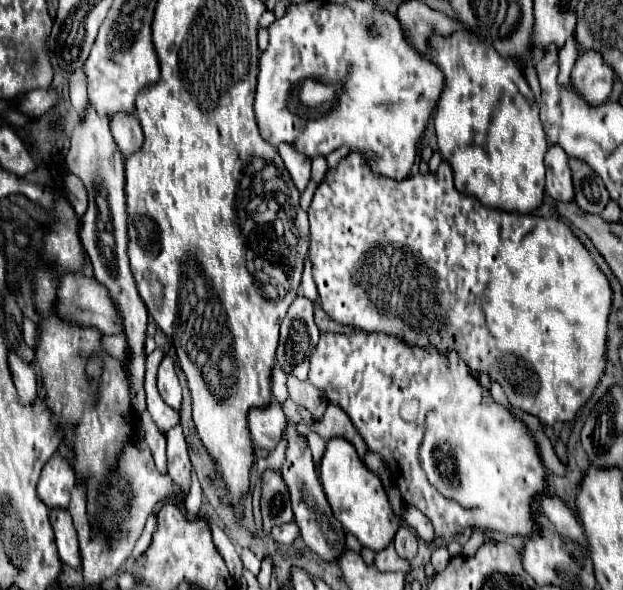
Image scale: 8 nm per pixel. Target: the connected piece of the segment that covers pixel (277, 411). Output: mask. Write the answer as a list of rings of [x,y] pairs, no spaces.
[[[269,405],[265,409],[249,411],[249,431],[255,447],[273,451],[283,437],[285,425],[287,425],[287,417],[281,405]]]

